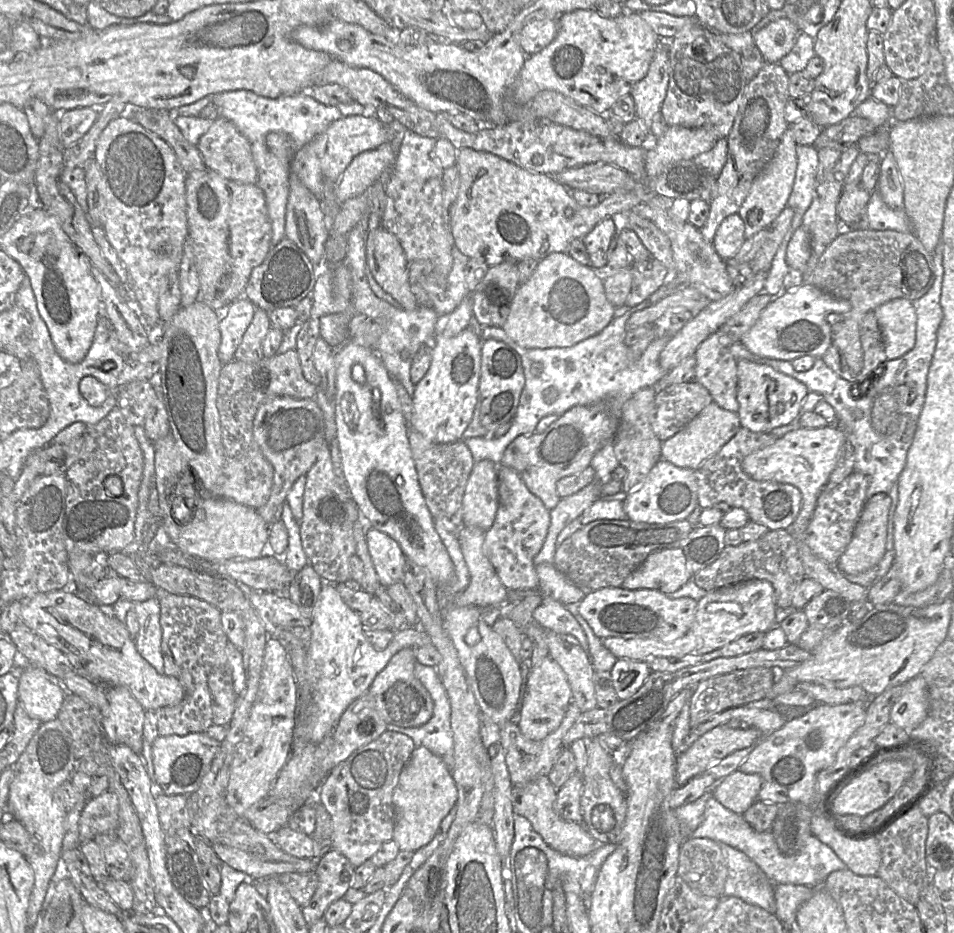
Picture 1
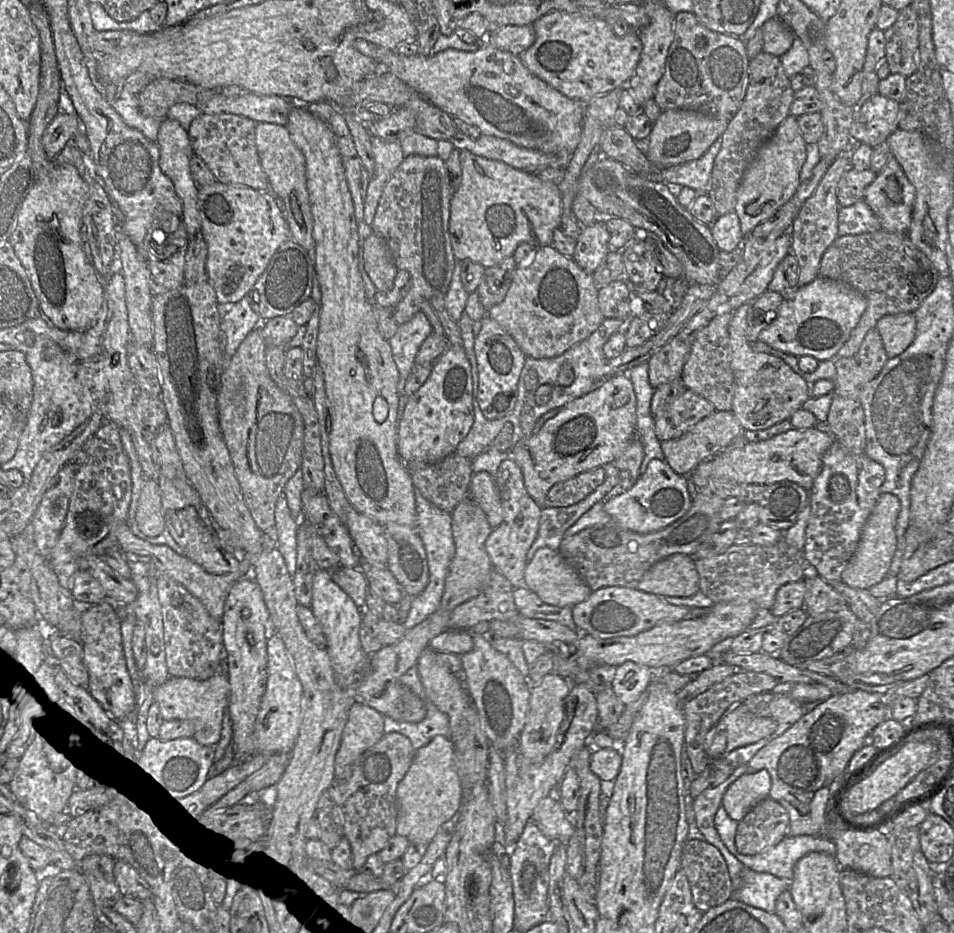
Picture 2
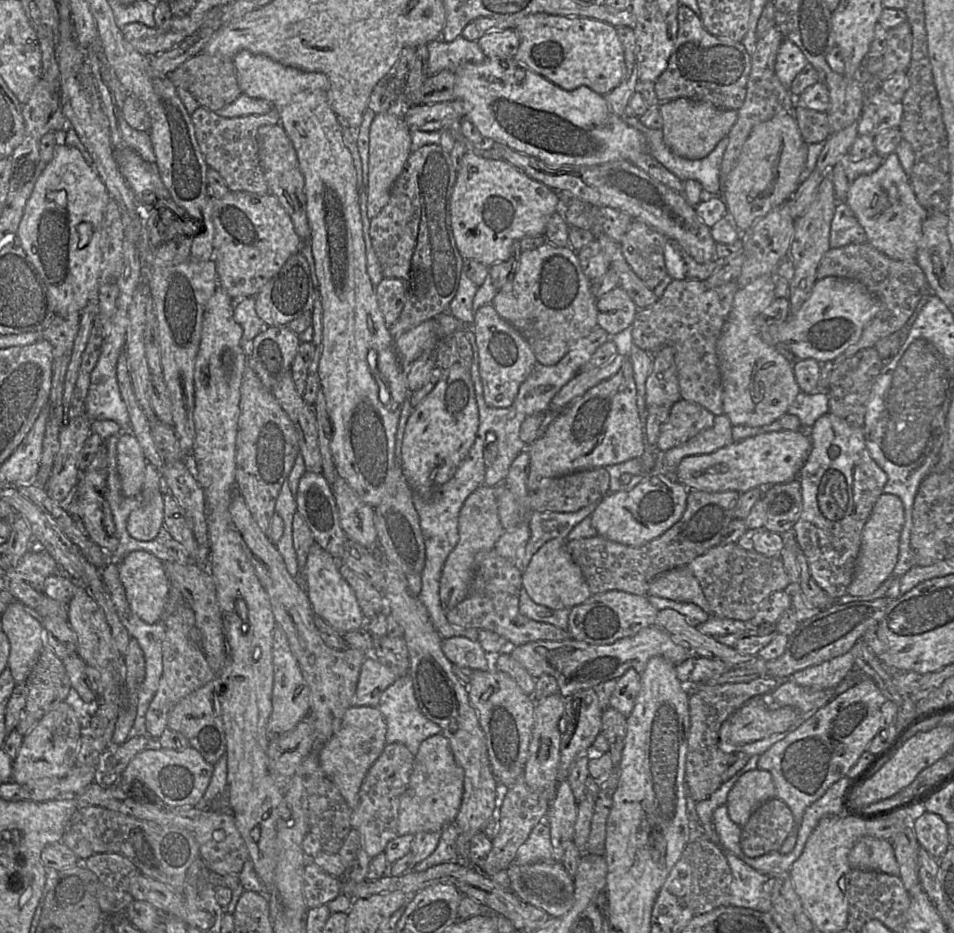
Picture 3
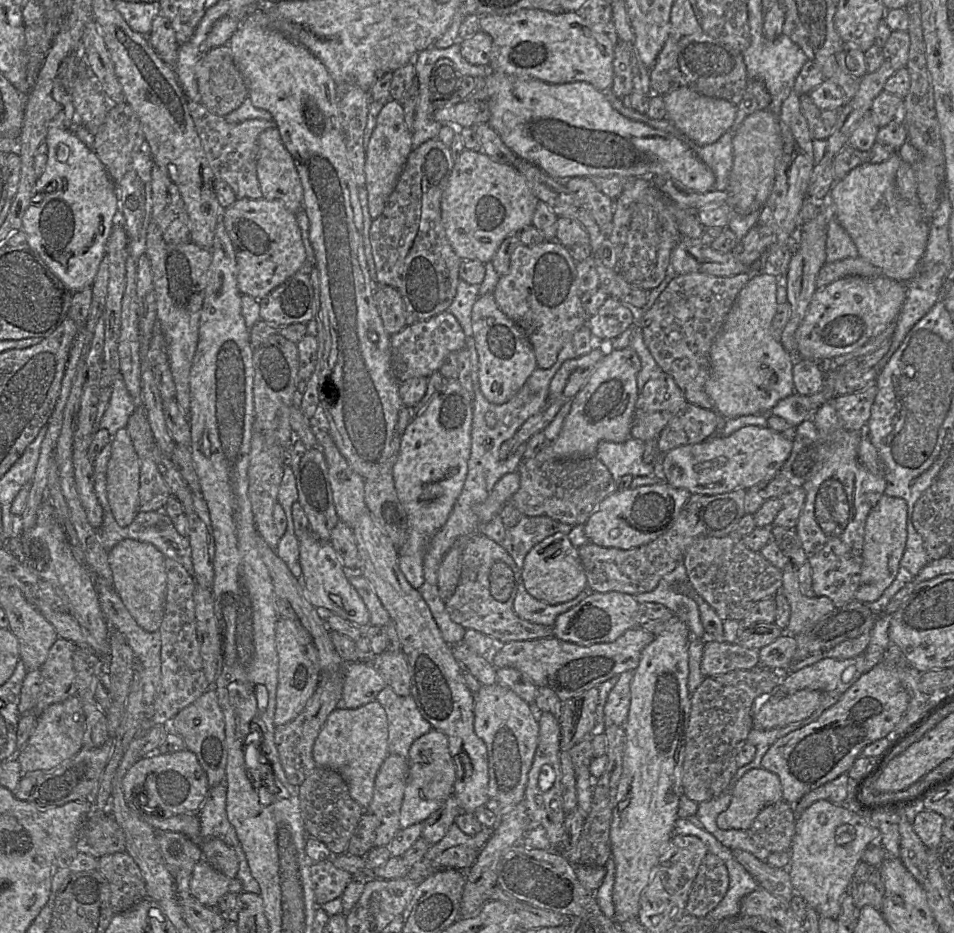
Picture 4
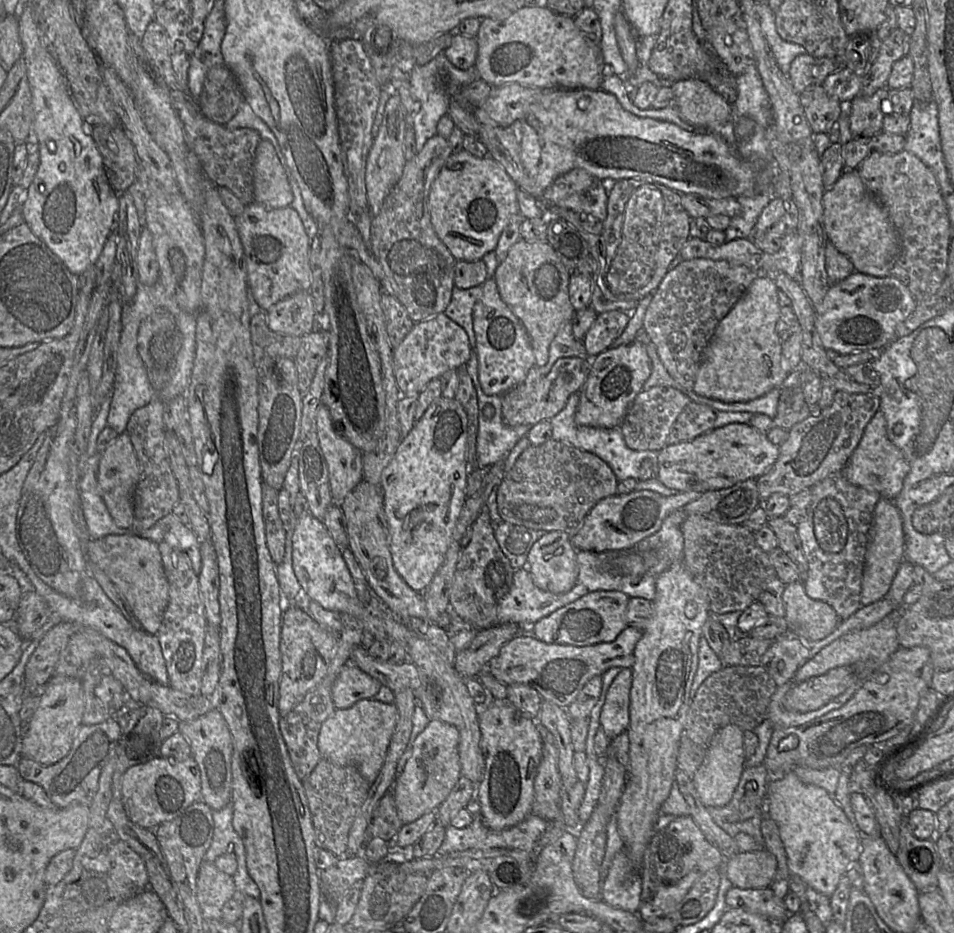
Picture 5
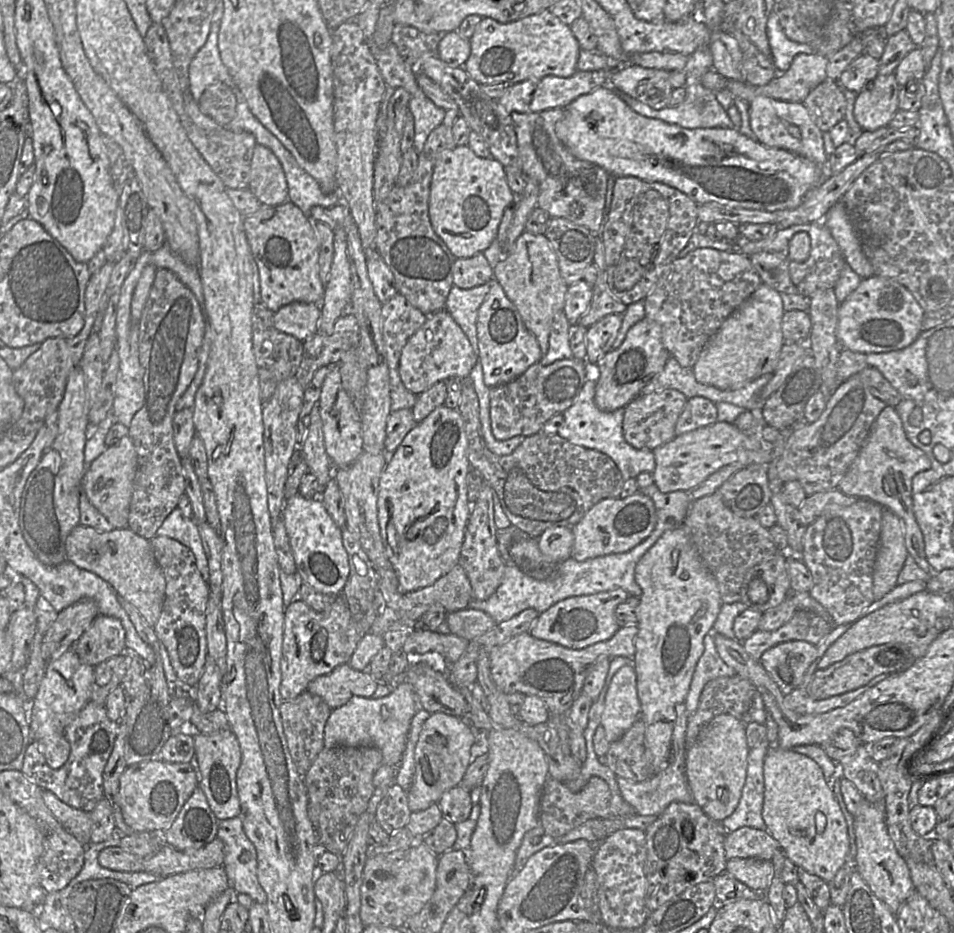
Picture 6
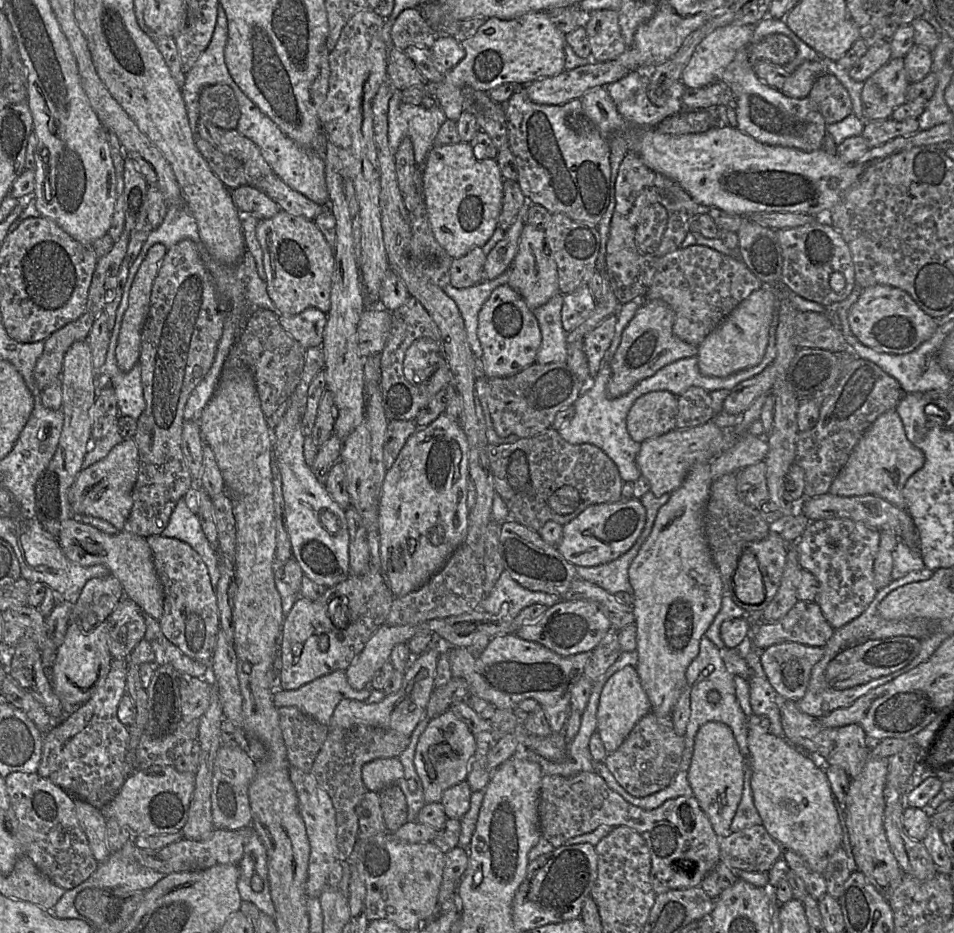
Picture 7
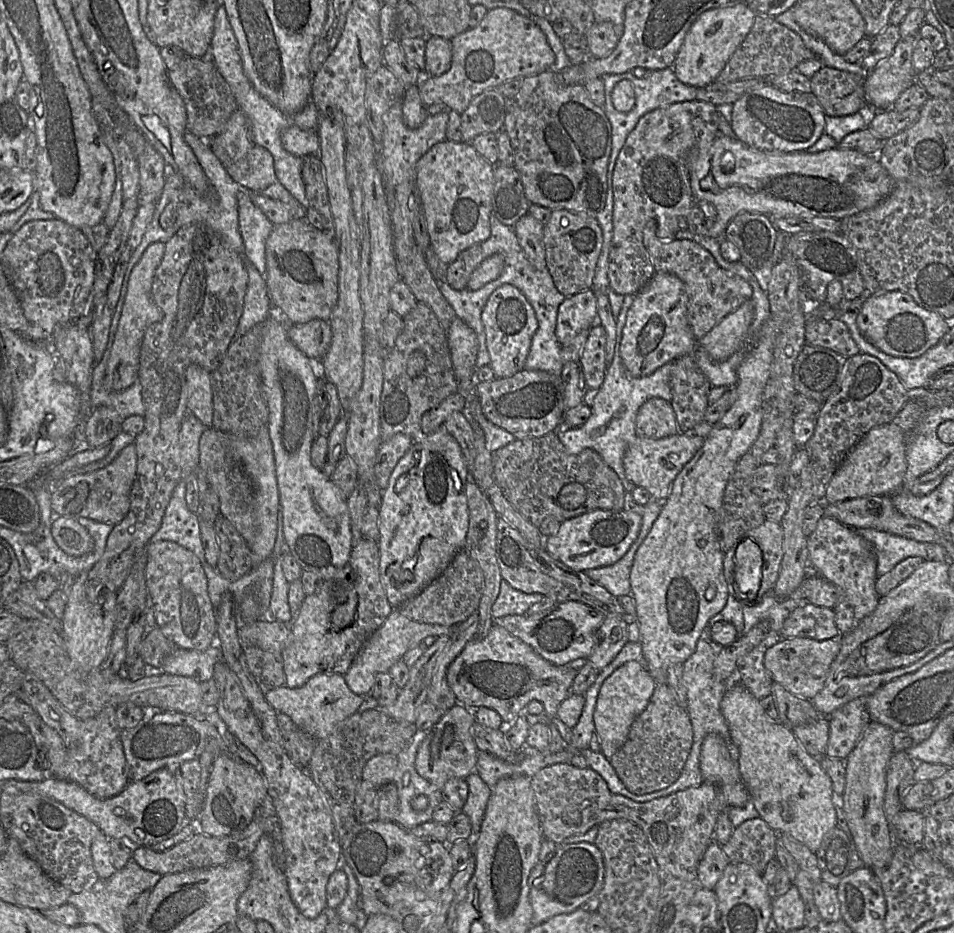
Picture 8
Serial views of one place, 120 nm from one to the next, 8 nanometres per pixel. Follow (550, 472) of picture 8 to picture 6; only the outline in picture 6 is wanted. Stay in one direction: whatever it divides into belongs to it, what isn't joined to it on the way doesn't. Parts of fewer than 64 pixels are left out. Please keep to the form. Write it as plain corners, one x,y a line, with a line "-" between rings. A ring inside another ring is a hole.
468,376
461,379
461,384
462,391
457,409
464,423
470,467
478,470
484,481
495,490
502,509
512,525
529,536
538,538
551,527
561,526
572,529
595,504
607,498
620,497
625,480
615,462
600,451
574,445
558,434
547,435
539,432
525,437
524,441
509,455
499,456
491,452
482,435
479,400
473,382

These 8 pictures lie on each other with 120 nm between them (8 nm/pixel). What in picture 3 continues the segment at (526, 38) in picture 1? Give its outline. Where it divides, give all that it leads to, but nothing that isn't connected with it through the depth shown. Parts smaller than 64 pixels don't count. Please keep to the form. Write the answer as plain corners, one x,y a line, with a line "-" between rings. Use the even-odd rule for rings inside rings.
507,28
484,33
477,43
486,58
506,59
514,57
519,48
520,39
514,29

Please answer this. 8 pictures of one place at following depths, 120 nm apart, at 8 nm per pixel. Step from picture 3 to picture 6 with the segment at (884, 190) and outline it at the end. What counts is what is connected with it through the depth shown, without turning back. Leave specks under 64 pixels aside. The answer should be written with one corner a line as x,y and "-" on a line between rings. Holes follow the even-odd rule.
836,202
826,213
825,224
838,244
846,263
862,279
874,275
874,269
863,253
860,239
844,203

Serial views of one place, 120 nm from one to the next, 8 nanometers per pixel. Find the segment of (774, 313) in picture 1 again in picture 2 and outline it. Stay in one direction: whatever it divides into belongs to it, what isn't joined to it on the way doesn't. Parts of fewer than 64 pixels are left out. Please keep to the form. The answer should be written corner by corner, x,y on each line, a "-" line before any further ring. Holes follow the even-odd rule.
818,276
809,284
787,293
778,308
777,317
759,333
758,341
794,356
811,355
818,361
833,359
849,338
866,307
866,298
857,290
842,282

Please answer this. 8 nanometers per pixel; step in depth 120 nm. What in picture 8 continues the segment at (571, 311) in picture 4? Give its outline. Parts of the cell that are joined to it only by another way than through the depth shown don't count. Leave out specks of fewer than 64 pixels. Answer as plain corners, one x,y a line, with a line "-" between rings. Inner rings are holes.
527,213
517,221
513,228
519,244
533,266
539,270
546,269
543,244
544,225

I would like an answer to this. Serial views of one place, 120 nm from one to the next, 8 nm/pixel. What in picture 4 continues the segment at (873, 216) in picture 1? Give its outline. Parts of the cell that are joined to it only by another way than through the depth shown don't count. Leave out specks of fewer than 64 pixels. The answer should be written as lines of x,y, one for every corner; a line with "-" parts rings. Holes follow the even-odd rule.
833,216
827,223
825,252
826,263
858,257
855,243

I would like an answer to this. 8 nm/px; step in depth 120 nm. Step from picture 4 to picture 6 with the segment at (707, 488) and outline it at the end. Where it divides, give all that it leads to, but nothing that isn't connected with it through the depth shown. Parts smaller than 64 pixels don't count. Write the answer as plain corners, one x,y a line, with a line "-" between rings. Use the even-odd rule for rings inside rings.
719,422
701,427
699,429
678,435
669,442
653,450
655,470
653,471
654,483
662,493
674,491
690,492
702,484
711,474
720,468
739,461
745,466
751,464
768,464
772,458
771,443
751,440
744,431
739,430
733,423

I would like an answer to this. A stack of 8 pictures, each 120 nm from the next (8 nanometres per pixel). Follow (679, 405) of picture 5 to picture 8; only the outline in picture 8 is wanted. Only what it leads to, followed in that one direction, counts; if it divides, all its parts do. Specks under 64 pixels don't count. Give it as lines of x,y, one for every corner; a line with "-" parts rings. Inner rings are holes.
660,397
646,400
636,415
638,436
659,439
681,432
671,401

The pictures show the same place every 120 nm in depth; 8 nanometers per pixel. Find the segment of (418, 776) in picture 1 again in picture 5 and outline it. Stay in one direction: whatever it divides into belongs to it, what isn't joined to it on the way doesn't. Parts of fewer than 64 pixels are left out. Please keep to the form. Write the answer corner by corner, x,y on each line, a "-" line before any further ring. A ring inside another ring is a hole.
430,720
416,737
412,755
393,785
397,814
403,824
414,822
430,811
436,811
458,782
461,777
459,739
458,729
441,720

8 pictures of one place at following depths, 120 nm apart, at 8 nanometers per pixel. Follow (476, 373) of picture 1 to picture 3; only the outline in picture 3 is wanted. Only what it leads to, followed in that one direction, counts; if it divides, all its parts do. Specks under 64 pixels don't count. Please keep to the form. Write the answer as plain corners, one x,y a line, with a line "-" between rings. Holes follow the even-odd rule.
459,362
442,371
433,390
414,408
406,422
401,469
409,486
428,489
448,482
473,445
479,418
471,374

